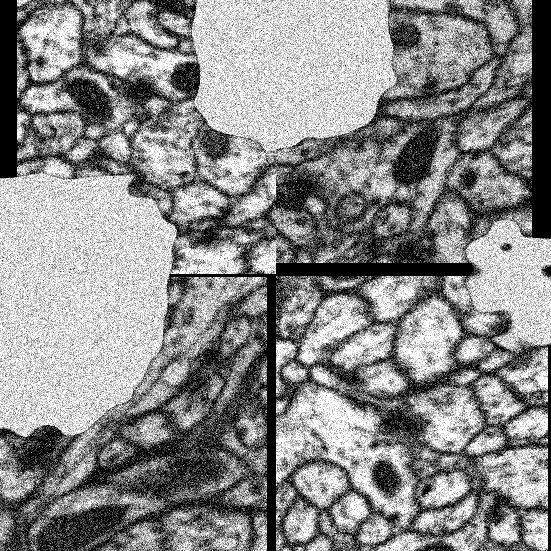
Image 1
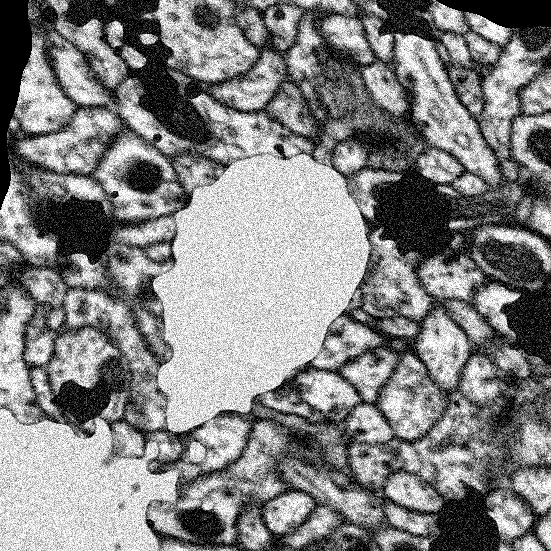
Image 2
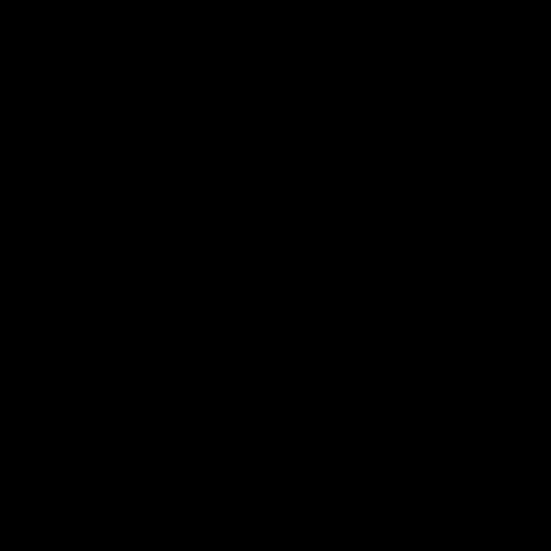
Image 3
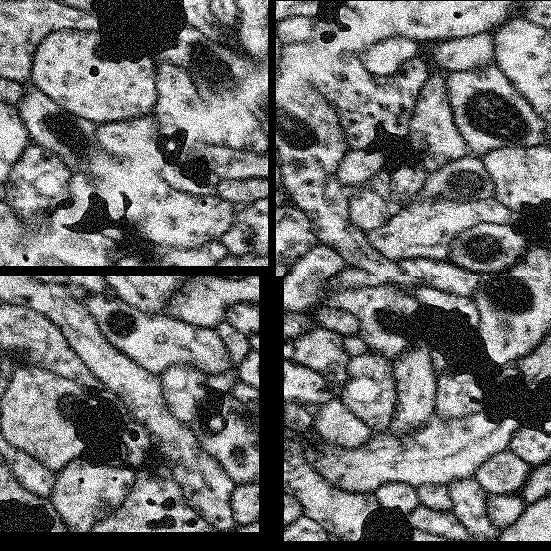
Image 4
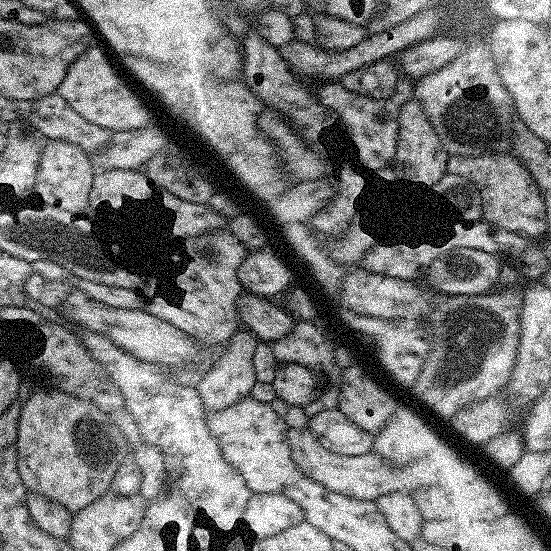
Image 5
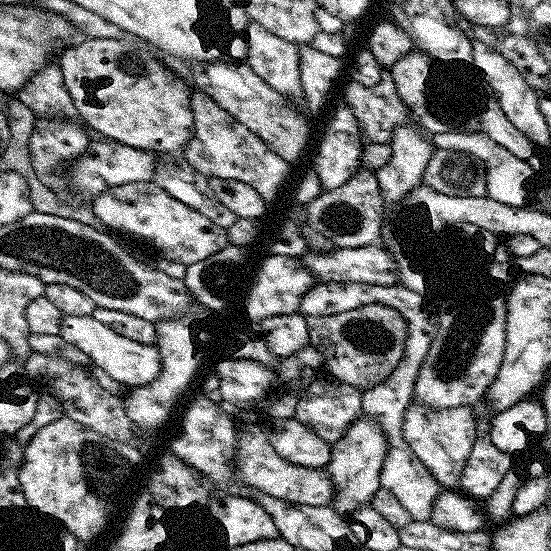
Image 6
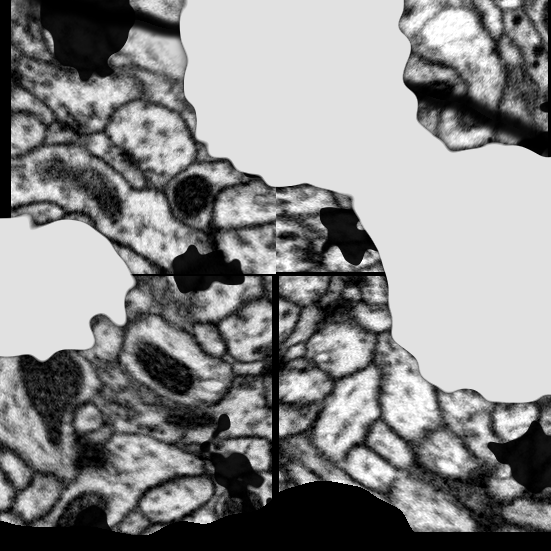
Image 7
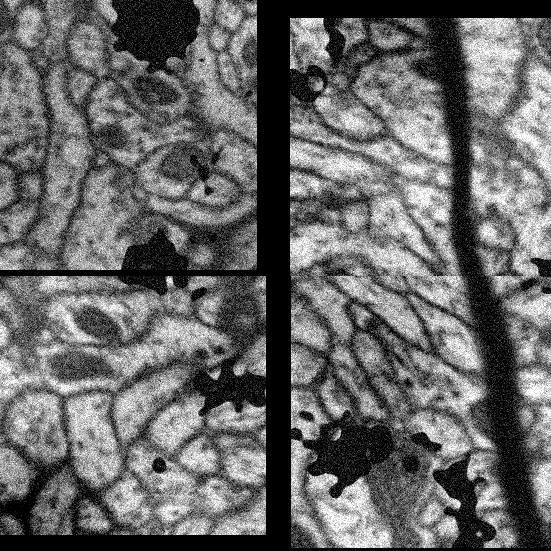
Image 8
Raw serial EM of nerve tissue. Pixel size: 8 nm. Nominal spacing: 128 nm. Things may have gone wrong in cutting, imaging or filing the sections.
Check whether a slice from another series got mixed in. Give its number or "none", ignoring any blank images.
none

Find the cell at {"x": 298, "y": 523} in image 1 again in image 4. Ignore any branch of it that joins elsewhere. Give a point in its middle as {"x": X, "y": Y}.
{"x": 544, "y": 480}

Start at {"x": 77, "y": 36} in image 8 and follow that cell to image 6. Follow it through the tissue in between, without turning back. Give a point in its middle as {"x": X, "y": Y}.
{"x": 387, "y": 41}

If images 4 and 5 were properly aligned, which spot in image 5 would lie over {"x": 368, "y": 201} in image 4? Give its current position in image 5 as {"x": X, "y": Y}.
{"x": 341, "y": 221}

